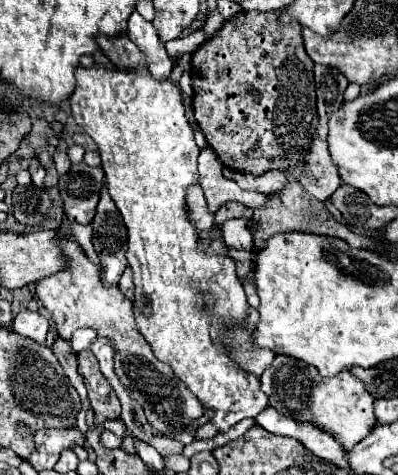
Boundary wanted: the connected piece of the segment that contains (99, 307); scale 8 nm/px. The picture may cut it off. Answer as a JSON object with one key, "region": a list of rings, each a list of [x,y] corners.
{"region":[[[57,237],[57,243],[63,255],[69,261],[65,271],[57,275],[49,275],[37,281],[37,297],[45,305],[45,309],[53,315],[55,327],[61,339],[69,339],[77,327],[93,327],[97,337],[109,339],[117,353],[115,353],[115,373],[119,375],[121,383],[129,389],[131,397],[141,403],[149,423],[159,433],[173,433],[181,431],[189,421],[199,419],[203,415],[201,401],[175,377],[173,369],[151,353],[149,343],[141,337],[133,321],[133,303],[119,291],[119,287],[105,287],[101,283],[99,267],[89,261],[81,245],[71,237]]]}

